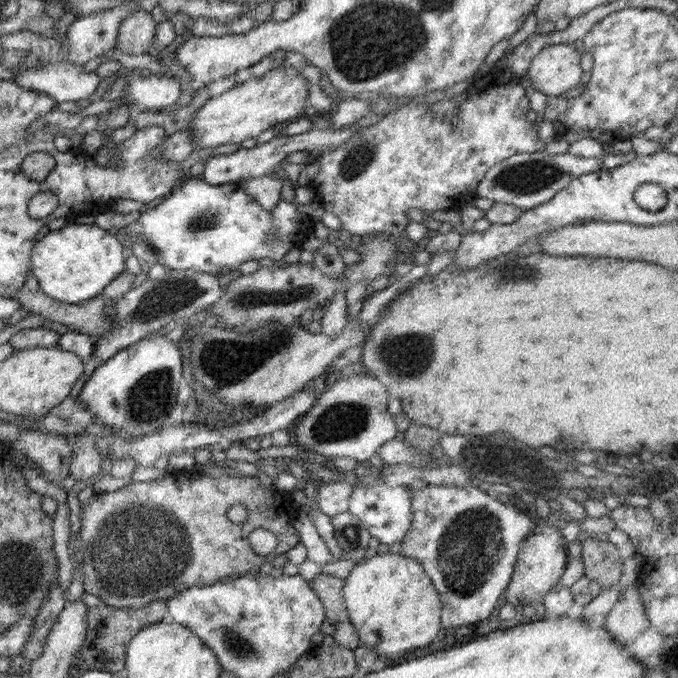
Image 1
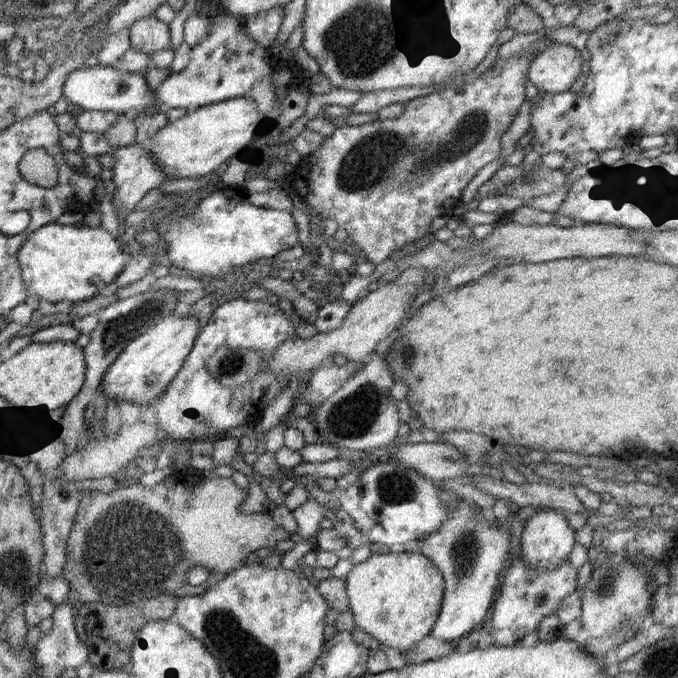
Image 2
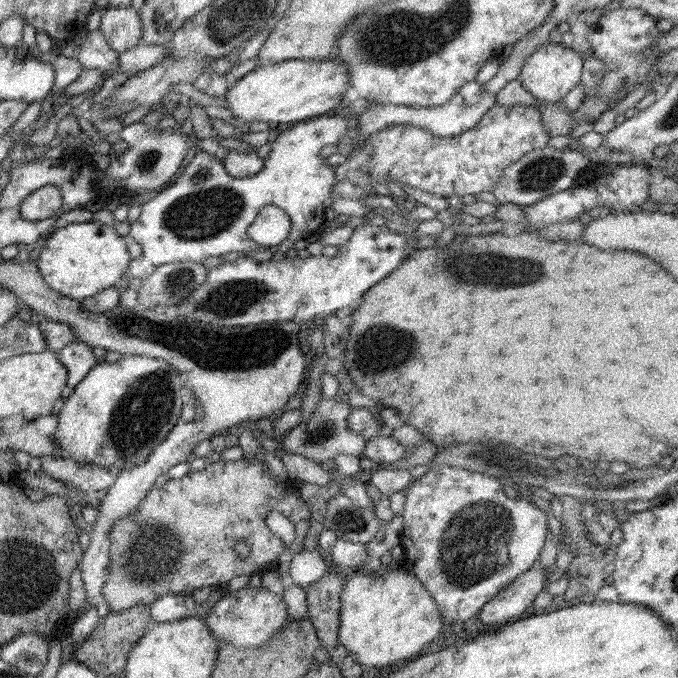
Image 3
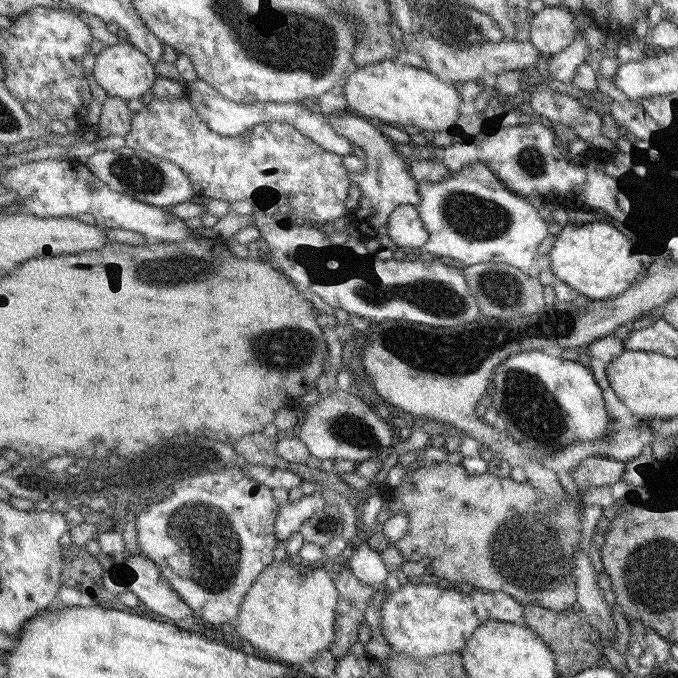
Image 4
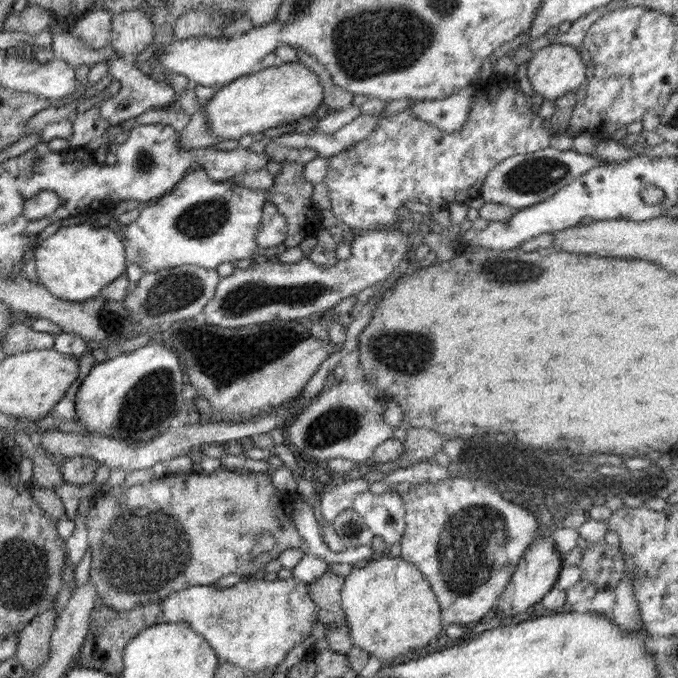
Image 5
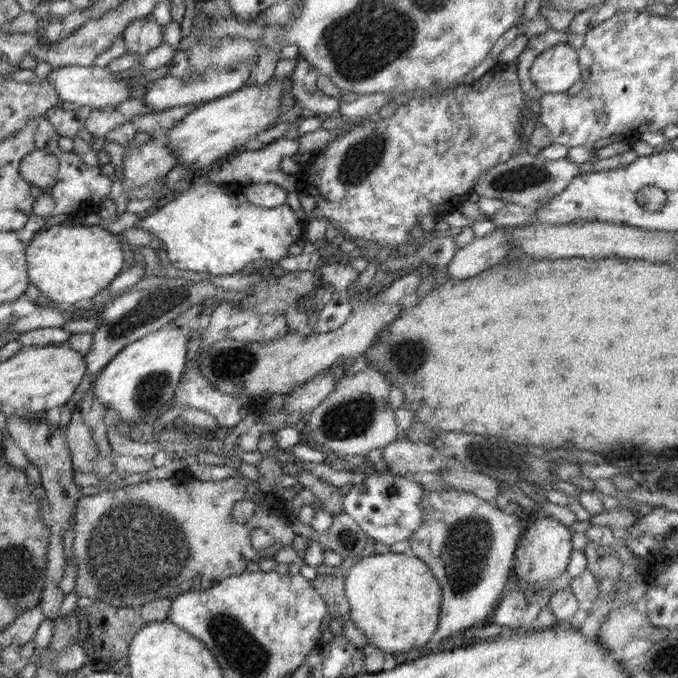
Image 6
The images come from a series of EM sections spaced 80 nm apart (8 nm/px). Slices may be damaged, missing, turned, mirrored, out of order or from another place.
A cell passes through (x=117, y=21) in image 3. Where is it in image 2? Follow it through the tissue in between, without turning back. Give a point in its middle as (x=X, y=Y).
(x=150, y=35)

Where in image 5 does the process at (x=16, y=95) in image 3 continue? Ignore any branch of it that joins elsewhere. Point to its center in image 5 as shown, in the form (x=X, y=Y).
(x=56, y=80)

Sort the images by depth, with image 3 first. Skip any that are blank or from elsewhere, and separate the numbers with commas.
3, 4, 5, 1, 6, 2

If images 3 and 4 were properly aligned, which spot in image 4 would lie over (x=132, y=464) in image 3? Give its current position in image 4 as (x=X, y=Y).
(x=545, y=464)

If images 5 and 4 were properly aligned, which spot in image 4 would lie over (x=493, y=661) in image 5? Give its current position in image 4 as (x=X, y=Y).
(x=184, y=661)

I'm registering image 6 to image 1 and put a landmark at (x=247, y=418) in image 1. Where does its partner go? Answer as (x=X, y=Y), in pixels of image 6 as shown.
(x=247, y=418)

